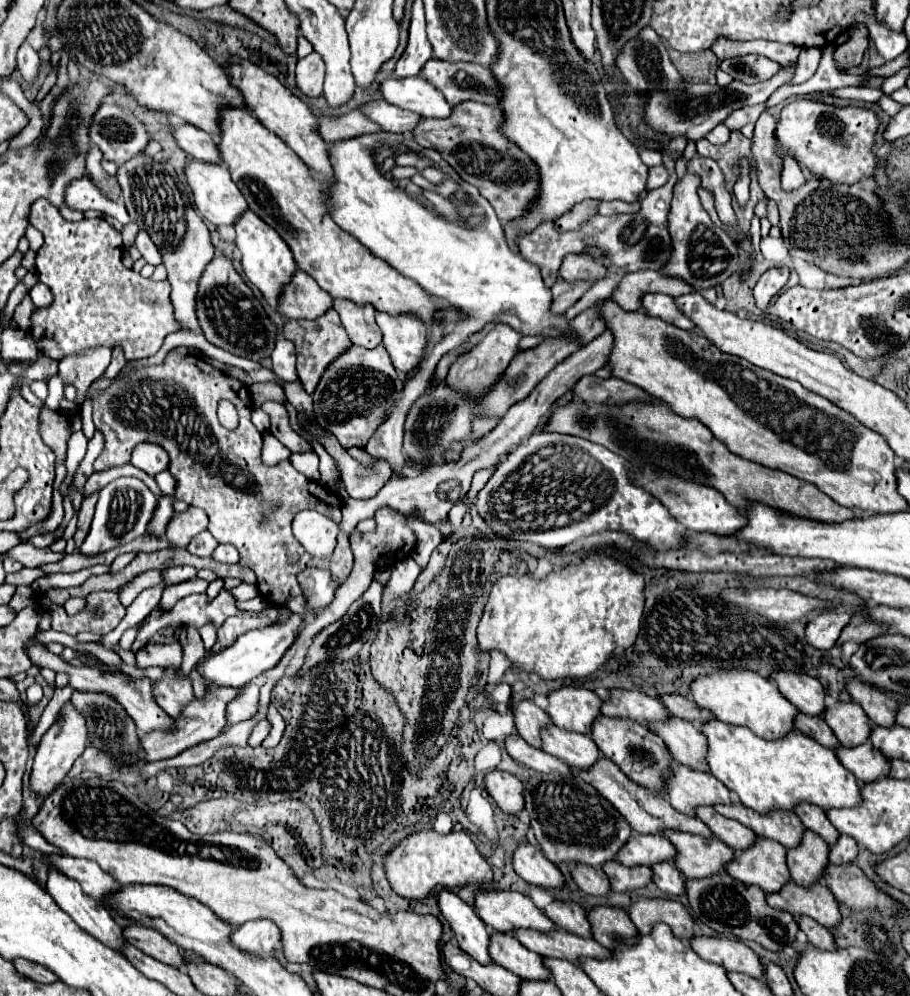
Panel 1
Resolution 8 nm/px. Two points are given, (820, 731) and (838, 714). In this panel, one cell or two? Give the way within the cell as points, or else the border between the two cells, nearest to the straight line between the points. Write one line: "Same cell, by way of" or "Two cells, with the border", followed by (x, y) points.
Two cells, with the border (823, 716), (825, 723), (829, 725), (831, 731), (833, 731), (835, 737), (837, 737), (840, 744)

